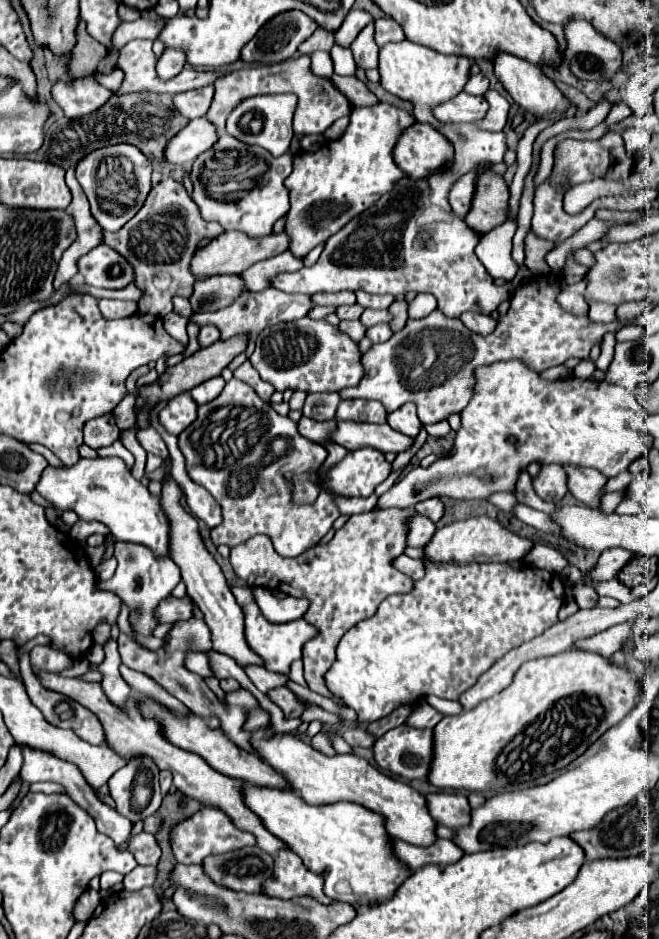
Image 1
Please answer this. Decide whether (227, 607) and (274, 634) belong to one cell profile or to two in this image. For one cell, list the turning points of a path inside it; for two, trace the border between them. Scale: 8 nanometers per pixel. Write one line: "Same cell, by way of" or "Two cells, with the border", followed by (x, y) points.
Two cells, with the border (230, 587), (231, 594), (234, 595), (244, 612), (246, 641), (263, 659), (265, 667)

